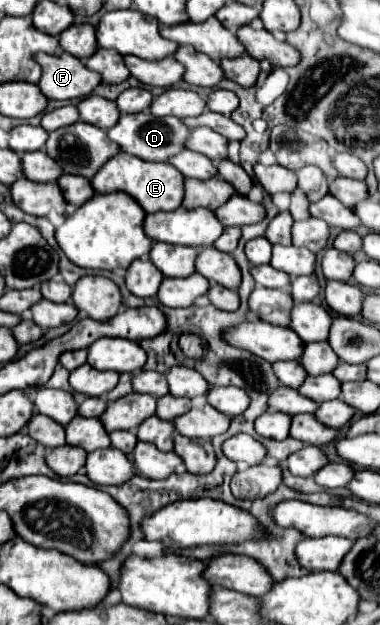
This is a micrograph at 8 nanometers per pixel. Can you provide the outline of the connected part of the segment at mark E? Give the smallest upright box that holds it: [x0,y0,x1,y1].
[90,152,184,212]

